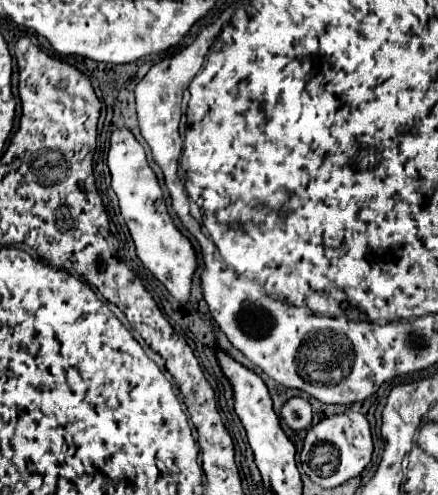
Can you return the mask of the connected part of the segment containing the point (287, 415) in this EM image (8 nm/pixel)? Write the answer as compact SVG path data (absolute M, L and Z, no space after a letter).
M291 397L285 401L281 407L281 419L293 429L293 431L303 431L311 427L311 403L301 397Z

